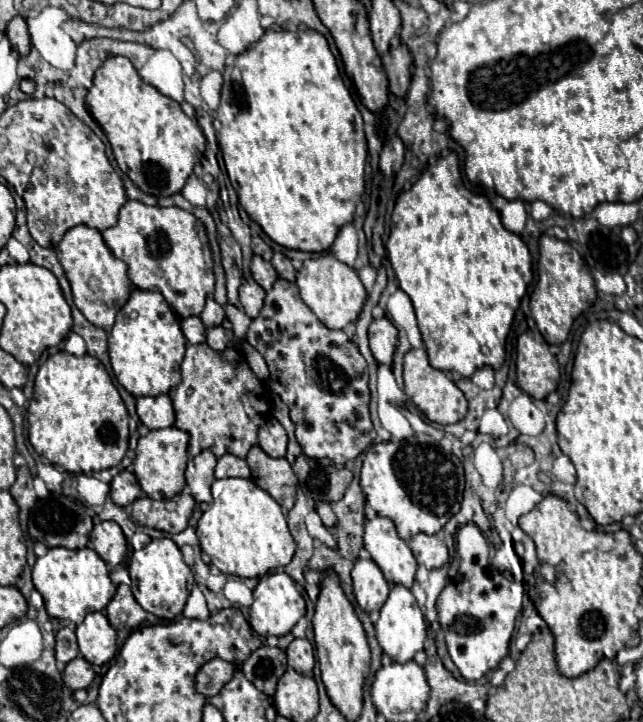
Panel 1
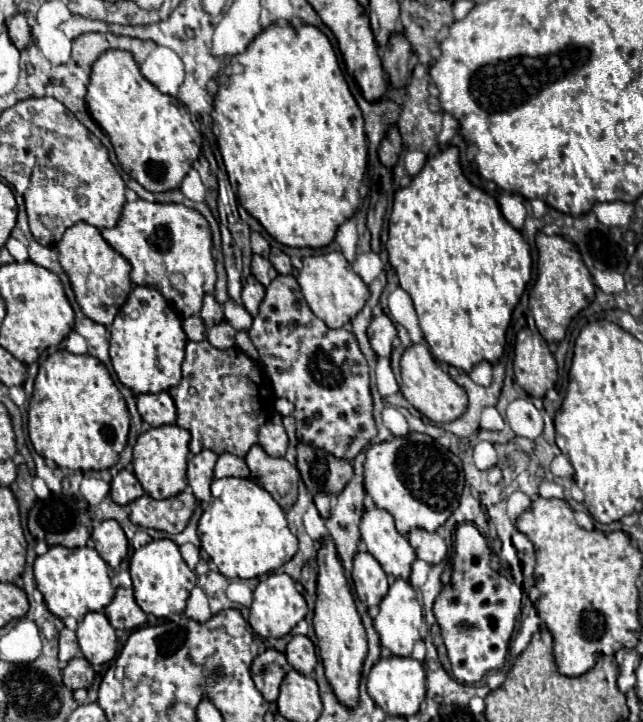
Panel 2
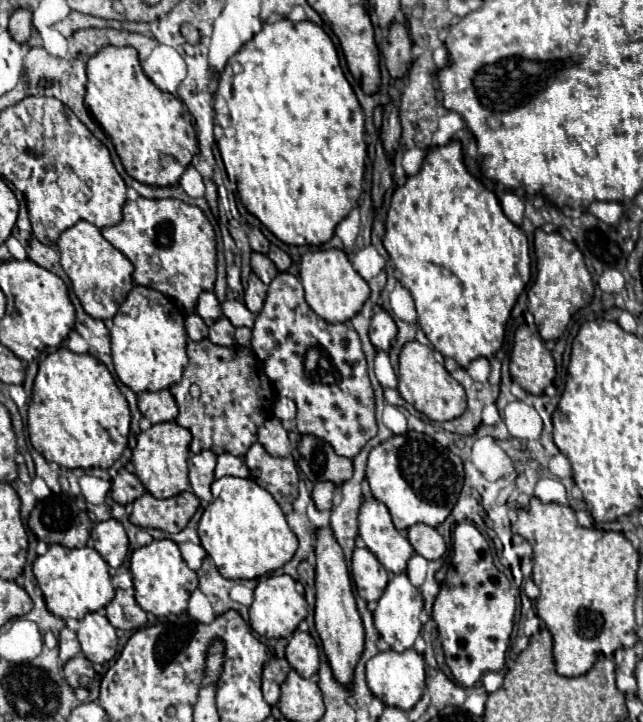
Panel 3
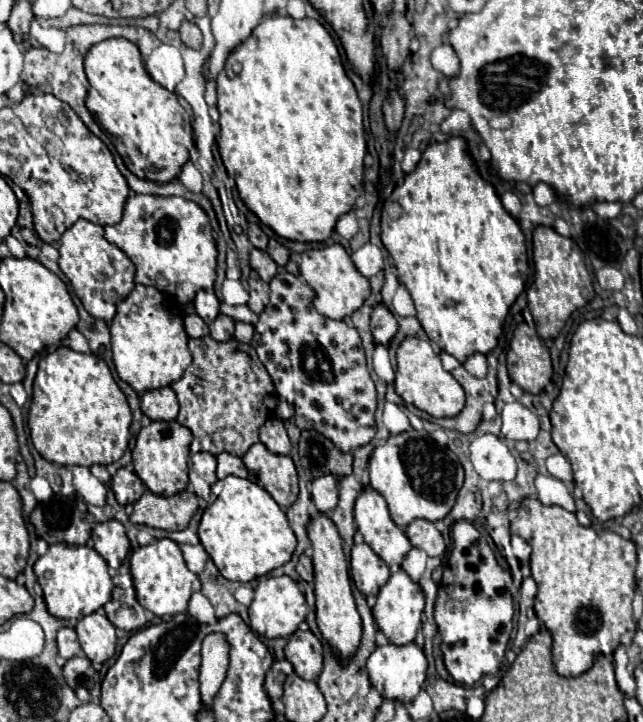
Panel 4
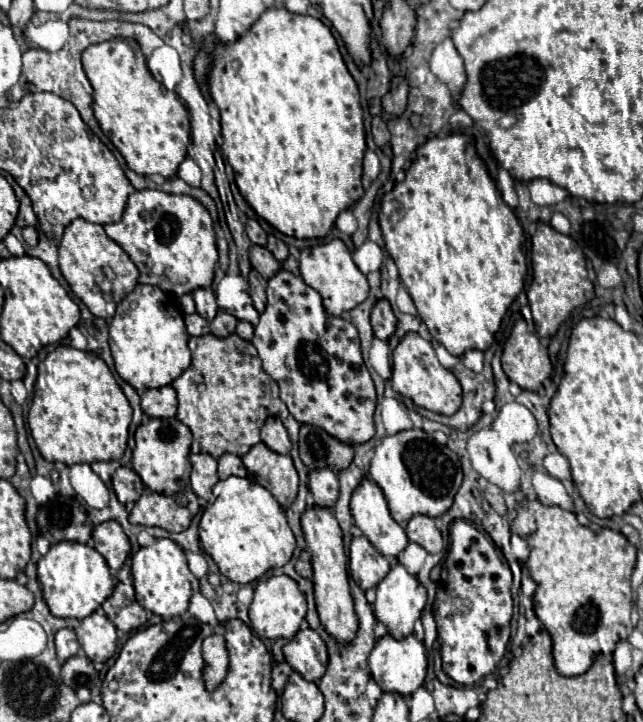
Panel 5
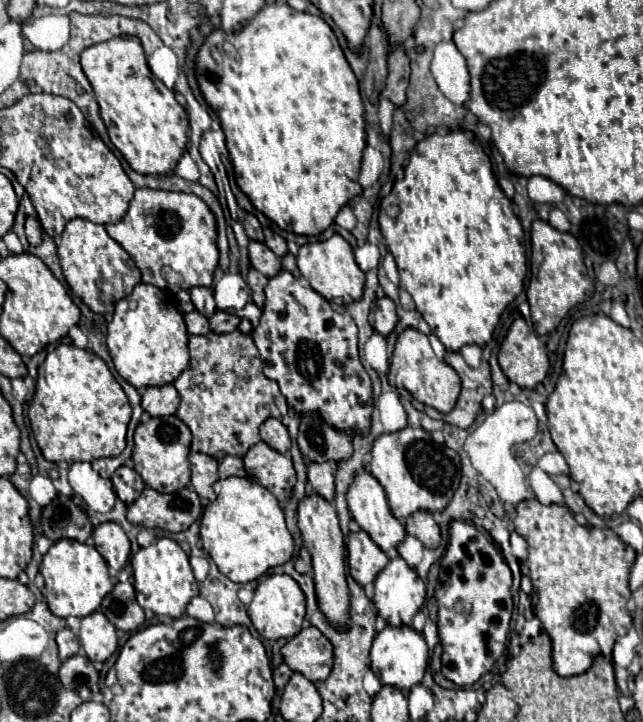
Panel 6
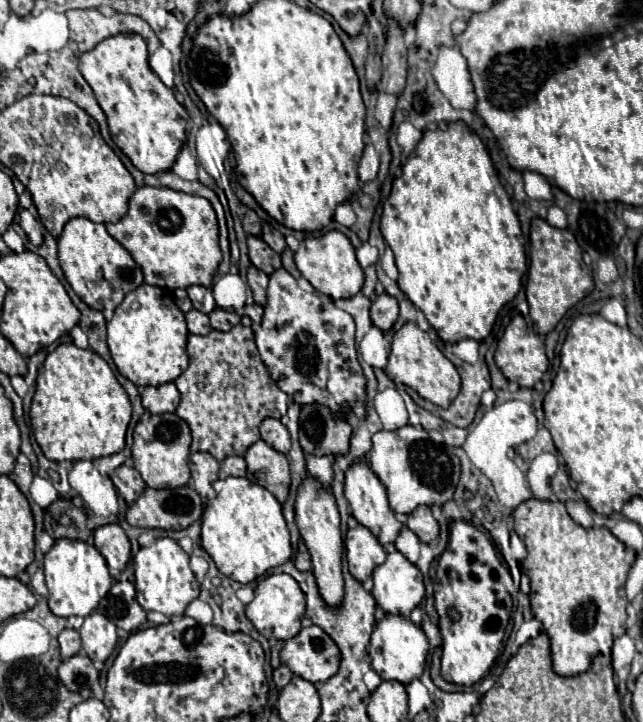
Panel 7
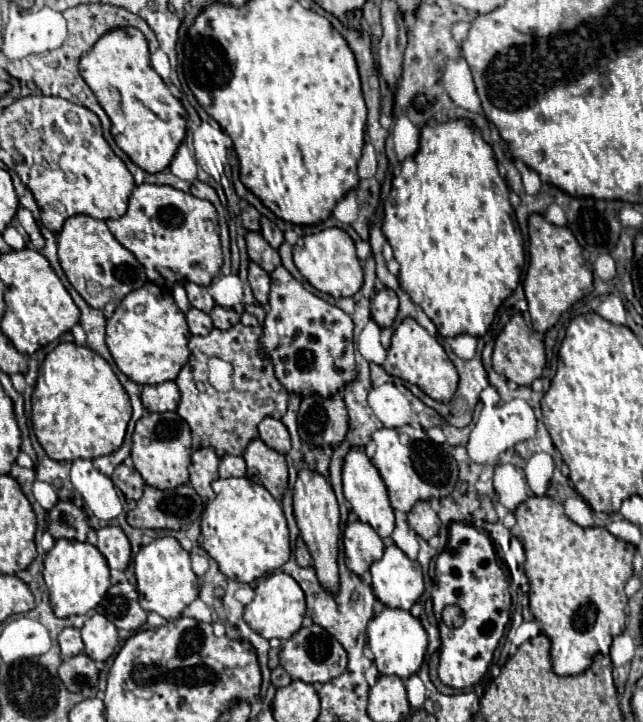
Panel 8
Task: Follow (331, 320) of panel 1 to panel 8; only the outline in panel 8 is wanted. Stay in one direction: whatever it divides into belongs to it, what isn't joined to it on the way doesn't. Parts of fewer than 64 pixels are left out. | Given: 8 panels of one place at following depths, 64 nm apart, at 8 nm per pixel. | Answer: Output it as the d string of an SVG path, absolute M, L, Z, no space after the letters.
M326 228L318 234L302 236L294 246L294 264L300 274L322 294L330 294L332 298L354 296L364 282L360 260L356 258L356 248L352 238L340 228Z

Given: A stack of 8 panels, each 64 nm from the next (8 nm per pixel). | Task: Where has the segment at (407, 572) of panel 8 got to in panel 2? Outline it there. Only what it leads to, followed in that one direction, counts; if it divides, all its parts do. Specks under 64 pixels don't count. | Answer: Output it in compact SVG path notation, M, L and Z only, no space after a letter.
M394 580L390 584L390 590L388 590L386 598L380 602L380 612L378 612L376 620L374 620L374 628L376 628L378 636L380 636L382 646L388 648L394 656L400 656L400 658L410 656L416 642L422 640L422 634L420 634L422 622L424 622L422 606L418 602L416 590L406 580Z

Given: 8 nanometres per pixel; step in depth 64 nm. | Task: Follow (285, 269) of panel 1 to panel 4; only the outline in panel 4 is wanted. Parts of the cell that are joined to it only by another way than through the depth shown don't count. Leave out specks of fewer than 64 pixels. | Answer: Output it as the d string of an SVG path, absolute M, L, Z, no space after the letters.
M270 240L266 252L270 254L270 258L272 258L280 268L284 268L284 266L288 264L288 256L290 256L290 252L288 252L284 246L280 246L276 240Z

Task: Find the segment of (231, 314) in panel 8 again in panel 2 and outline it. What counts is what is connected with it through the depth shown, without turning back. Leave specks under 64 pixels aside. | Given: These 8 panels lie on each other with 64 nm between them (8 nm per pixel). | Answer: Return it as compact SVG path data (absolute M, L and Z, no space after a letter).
M220 322L220 324L216 324L216 326L212 326L212 328L208 330L206 340L208 340L214 348L224 350L224 348L236 346L234 336L236 336L236 330L234 330L228 322Z

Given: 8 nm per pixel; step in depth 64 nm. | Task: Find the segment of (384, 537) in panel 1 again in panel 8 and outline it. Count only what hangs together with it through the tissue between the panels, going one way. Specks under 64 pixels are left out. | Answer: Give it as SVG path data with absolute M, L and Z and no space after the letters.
M352 448L352 452L348 452L344 470L342 470L342 480L344 480L344 496L352 504L352 510L358 516L358 520L364 524L370 524L380 538L390 538L394 532L394 526L396 526L394 510L388 502L386 486L378 474L378 470L374 468L374 464L370 462L370 458L366 456L366 452L362 448Z

